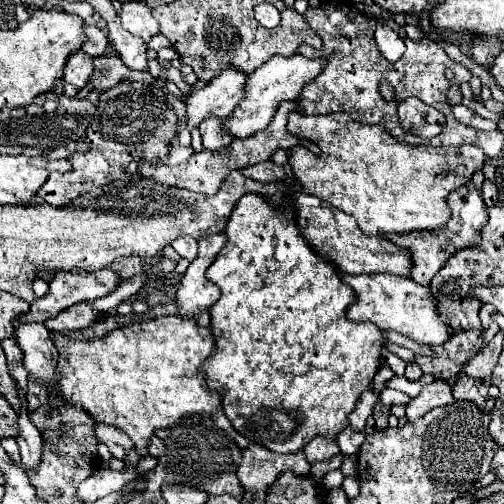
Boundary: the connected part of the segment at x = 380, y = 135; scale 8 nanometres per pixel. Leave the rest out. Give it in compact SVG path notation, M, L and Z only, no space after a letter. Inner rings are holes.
M299 112L289 114L287 130L297 138L307 138L319 144L321 154L291 152L289 164L293 176L301 184L303 192L313 194L349 216L355 216L361 230L369 234L405 234L411 230L437 230L451 218L447 196L463 186L473 172L485 164L485 152L477 146L411 146L399 138L389 136L381 126L367 126L355 122L349 114L329 116L303 116Z

